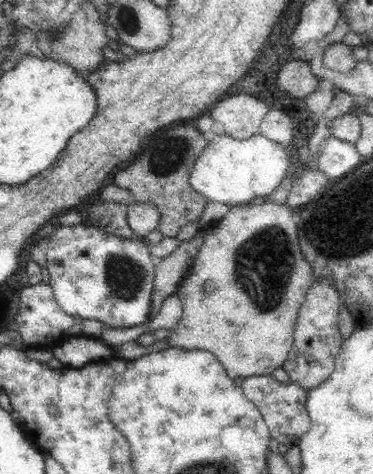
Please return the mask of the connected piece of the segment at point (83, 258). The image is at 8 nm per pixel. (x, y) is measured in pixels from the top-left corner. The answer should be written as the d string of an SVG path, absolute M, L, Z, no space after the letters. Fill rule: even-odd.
M63 222L44 250L54 298L67 315L99 320L106 327L144 324L149 313L156 263L149 243L111 235L95 225Z

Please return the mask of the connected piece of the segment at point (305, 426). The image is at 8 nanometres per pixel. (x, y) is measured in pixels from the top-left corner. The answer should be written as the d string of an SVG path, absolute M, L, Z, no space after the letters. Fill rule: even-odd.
M273 375L249 376L242 381L241 387L247 400L254 404L263 416L271 438L276 438L283 449L297 446L300 437L311 427L306 408L309 390L302 389L296 381L281 382Z

